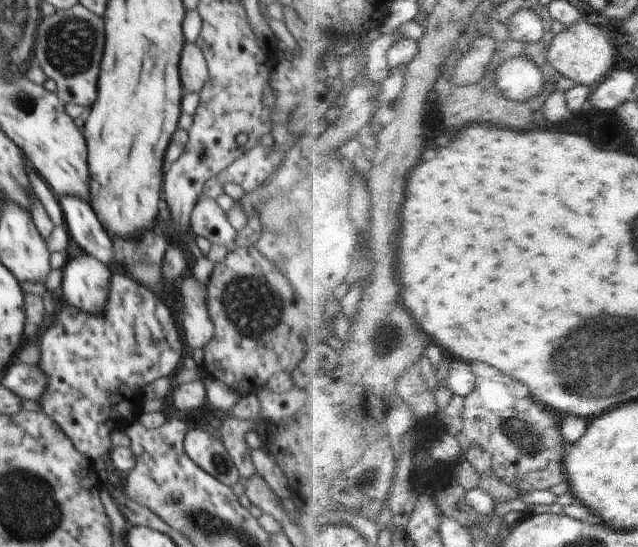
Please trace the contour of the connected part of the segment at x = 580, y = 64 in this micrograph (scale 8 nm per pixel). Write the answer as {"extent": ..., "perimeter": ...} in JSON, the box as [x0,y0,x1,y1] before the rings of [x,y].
{"extent":[548,18,616,85],"perimeter":[[[586,18],[576,25],[561,27],[554,43],[548,50],[551,65],[566,78],[576,79],[579,84],[592,85],[596,81],[604,81],[613,71],[616,59],[616,47],[610,41],[608,33],[602,29],[602,22]]]}

